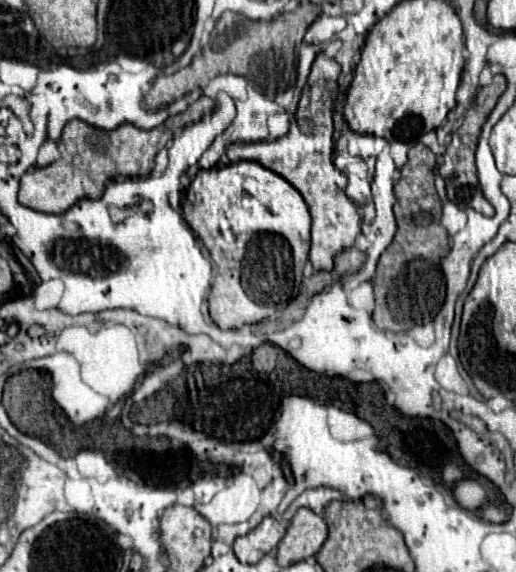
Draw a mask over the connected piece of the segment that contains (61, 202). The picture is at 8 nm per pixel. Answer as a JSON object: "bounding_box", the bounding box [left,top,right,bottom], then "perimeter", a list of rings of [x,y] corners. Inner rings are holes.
{"bounding_box":[18,120,170,214],"perimeter":[[[72,120],[66,124],[64,136],[60,140],[60,158],[54,164],[50,164],[52,166],[50,170],[56,170],[60,174],[38,174],[32,178],[28,172],[28,182],[24,174],[20,180],[20,192],[18,192],[20,204],[46,214],[62,214],[82,198],[100,198],[100,192],[106,180],[114,178],[116,172],[124,176],[146,176],[148,174],[144,172],[146,166],[152,172],[154,156],[158,154],[160,148],[164,148],[162,142],[166,138],[170,140],[168,136],[170,130],[166,132],[158,128],[140,130],[132,124],[122,124],[112,131],[104,131],[94,129],[92,126],[88,128],[88,126],[90,124],[82,120]],[[162,134],[166,134],[166,138],[162,138]]]}

